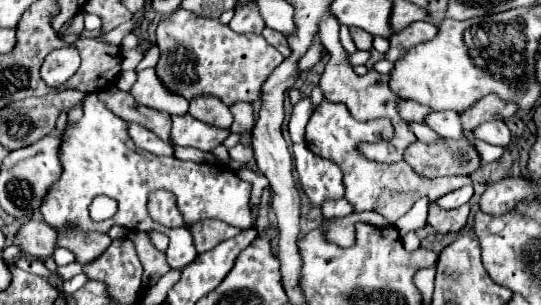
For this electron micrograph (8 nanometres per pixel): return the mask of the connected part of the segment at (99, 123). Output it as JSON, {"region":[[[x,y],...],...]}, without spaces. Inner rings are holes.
{"region":[[[97,93],[85,97],[83,110],[83,117],[77,123],[67,121],[65,131],[59,135],[59,163],[63,171],[47,189],[41,203],[41,215],[51,227],[61,231],[73,223],[81,231],[101,233],[107,233],[111,225],[137,231],[155,229],[169,237],[169,249],[165,251],[169,267],[183,269],[197,255],[191,235],[187,229],[169,229],[151,219],[147,211],[151,191],[171,191],[177,197],[177,209],[187,225],[201,219],[219,219],[237,229],[251,229],[255,225],[249,205],[251,183],[241,181],[233,169],[213,163],[179,161],[175,157],[155,157],[147,151],[139,151],[131,139],[127,139],[127,123],[115,117],[97,97]],[[97,195],[107,195],[117,201],[117,213],[101,223],[89,217],[89,205]]]}

